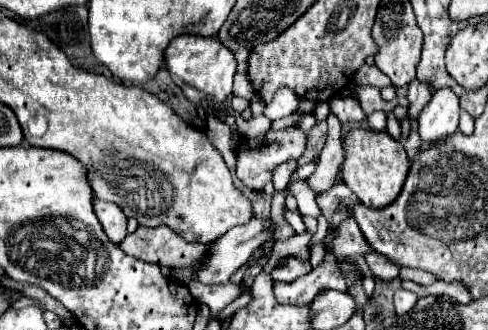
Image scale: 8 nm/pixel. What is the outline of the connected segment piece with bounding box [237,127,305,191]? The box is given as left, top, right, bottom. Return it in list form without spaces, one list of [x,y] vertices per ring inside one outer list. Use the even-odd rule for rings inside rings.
[[[289,127],[285,131],[267,131],[259,139],[259,147],[251,149],[243,143],[237,149],[237,177],[255,191],[261,191],[273,179],[273,169],[287,159],[299,159],[305,151],[305,133]]]

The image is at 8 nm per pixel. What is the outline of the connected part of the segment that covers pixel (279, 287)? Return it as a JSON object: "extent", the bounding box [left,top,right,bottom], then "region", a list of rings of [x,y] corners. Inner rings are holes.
{"extent":[275,251,347,305],"region":[[[327,251],[321,265],[311,269],[311,273],[295,279],[293,283],[283,283],[283,281],[275,283],[277,301],[291,305],[307,305],[323,289],[347,291],[347,281],[337,265],[339,265],[337,257],[331,251]]]}

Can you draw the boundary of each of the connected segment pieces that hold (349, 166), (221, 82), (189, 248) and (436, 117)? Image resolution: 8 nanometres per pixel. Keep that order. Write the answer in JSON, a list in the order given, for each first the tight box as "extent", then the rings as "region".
[{"extent":[341,129,409,209],"region":[[[351,129],[343,141],[345,161],[341,165],[341,175],[347,187],[359,197],[359,201],[371,209],[381,209],[389,205],[389,201],[397,199],[401,185],[409,173],[409,157],[403,149],[401,141],[395,141],[387,131],[371,131],[371,129]]]},{"extent":[165,35,237,105],"region":[[[181,35],[175,37],[165,49],[165,65],[173,79],[173,83],[185,93],[185,97],[199,105],[207,97],[217,101],[225,101],[233,93],[233,75],[237,69],[237,61],[229,49],[225,49],[215,37],[197,37],[197,35]]]},{"extent":[119,225,207,267],"region":[[[167,225],[155,229],[139,227],[135,233],[129,233],[119,247],[133,257],[157,263],[161,267],[189,267],[201,265],[207,253],[207,245],[187,243]]]},{"extent":[419,89,459,143],"region":[[[451,89],[433,93],[419,117],[419,135],[425,143],[437,143],[459,129],[459,101]]]}]

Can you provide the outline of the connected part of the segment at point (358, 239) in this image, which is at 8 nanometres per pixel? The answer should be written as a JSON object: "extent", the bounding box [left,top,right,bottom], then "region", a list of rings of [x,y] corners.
{"extent":[337,219,373,257],"region":[[[345,219],[341,223],[341,237],[337,237],[337,257],[359,257],[365,253],[371,253],[373,249],[369,247],[365,235],[361,233],[359,225],[355,219]]]}

